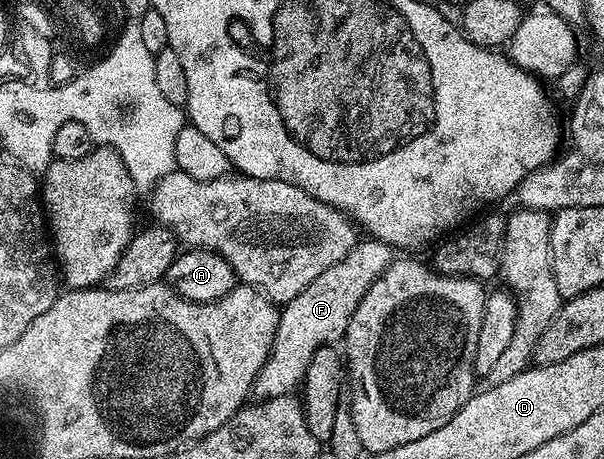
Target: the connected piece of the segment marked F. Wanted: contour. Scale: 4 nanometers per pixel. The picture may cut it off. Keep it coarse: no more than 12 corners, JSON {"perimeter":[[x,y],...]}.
{"perimeter":[[360,238],[282,304],[256,400],[292,394],[338,344],[393,249]]}

